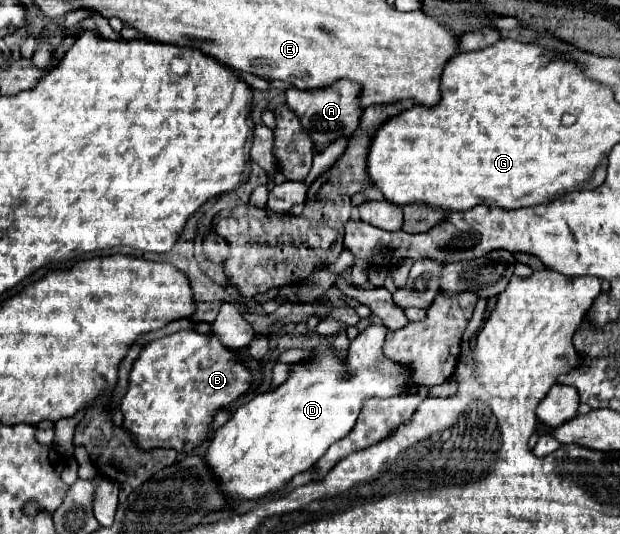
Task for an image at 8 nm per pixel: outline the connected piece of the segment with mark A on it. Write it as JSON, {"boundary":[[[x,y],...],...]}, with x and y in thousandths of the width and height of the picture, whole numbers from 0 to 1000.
{"boundary":[[[547,148],[547,155],[540,155],[537,163],[521,163],[511,170],[485,170],[479,163],[463,163],[460,178],[463,178],[463,197],[479,212],[479,219],[485,223],[485,234],[511,272],[534,268],[550,257],[566,260],[582,230],[582,212],[585,212],[579,193],[582,163],[576,163],[576,155]]]}

